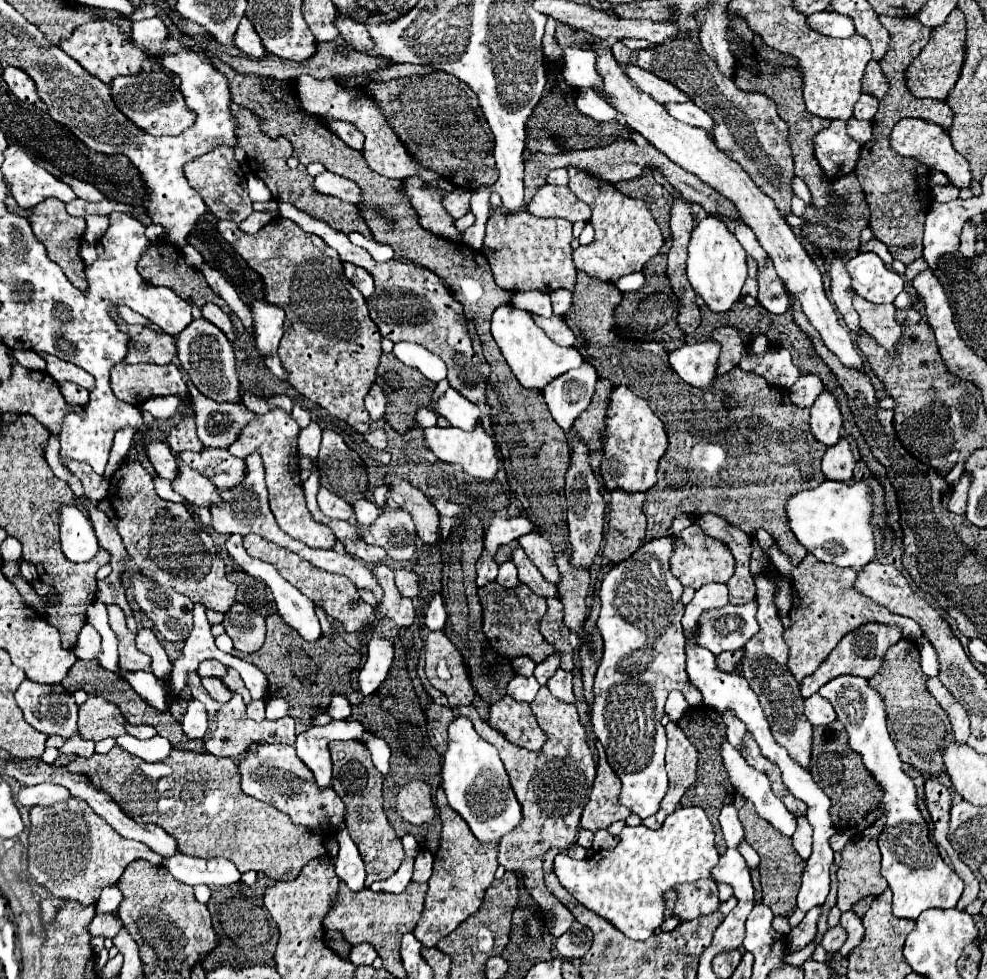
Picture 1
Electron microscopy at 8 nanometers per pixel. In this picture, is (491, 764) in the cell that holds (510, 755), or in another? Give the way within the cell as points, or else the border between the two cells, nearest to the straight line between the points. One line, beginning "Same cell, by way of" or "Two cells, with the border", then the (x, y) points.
Two cells, with the border (475, 729), (485, 741), (492, 743), (497, 748), (501, 761), (507, 770), (511, 787), (517, 796)

